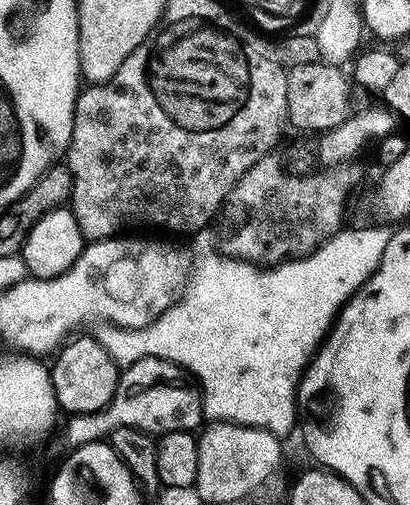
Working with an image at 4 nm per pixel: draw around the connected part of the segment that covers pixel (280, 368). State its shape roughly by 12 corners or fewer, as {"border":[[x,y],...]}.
{"border":[[388,225],[272,268],[192,235],[191,273],[122,367],[166,358],[206,419],[288,439],[297,388]]}

